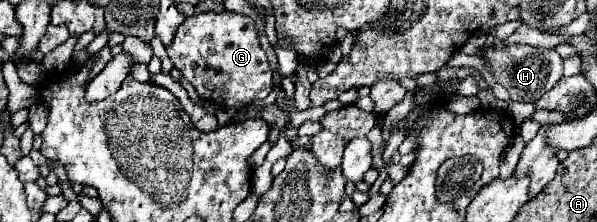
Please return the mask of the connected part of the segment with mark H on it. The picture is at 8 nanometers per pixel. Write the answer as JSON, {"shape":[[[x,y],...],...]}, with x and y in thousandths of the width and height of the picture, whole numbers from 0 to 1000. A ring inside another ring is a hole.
{"shape":[[[824,203],[814,221],[814,275],[827,320],[827,347],[834,374],[841,374],[858,455],[901,455],[915,410],[921,410],[938,356],[945,320],[945,275],[928,221],[901,221],[888,203]]]}

